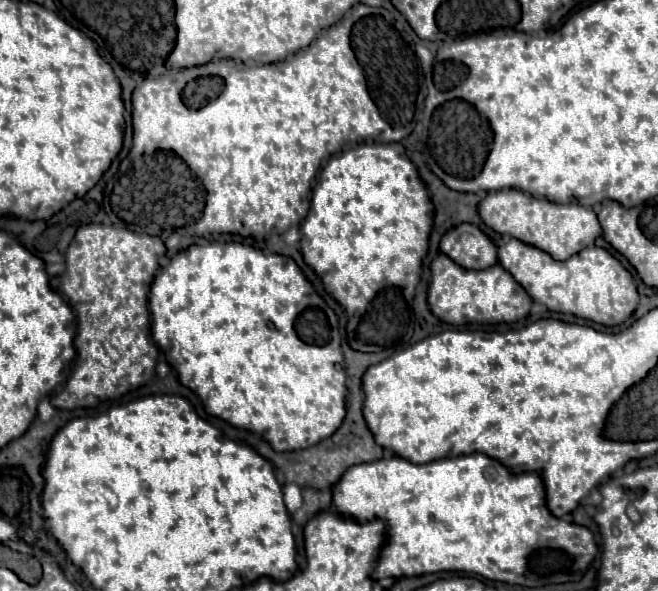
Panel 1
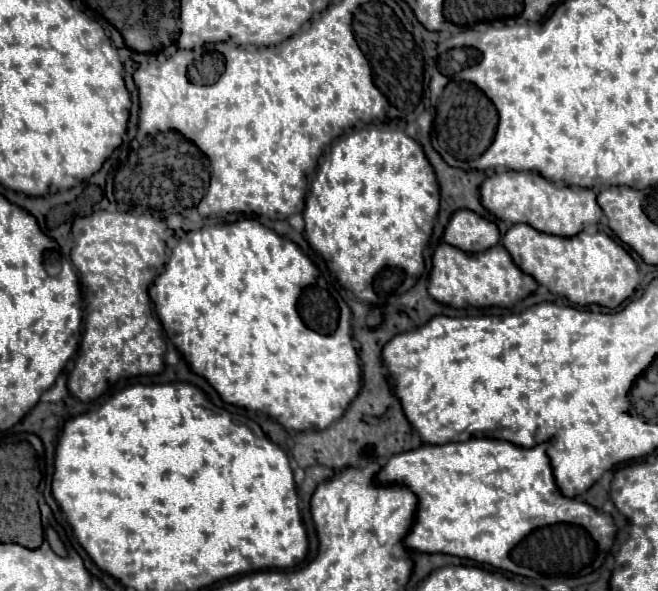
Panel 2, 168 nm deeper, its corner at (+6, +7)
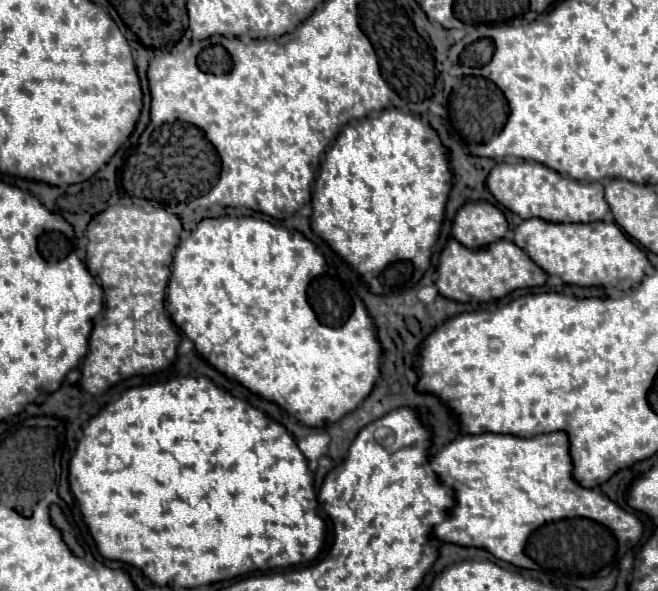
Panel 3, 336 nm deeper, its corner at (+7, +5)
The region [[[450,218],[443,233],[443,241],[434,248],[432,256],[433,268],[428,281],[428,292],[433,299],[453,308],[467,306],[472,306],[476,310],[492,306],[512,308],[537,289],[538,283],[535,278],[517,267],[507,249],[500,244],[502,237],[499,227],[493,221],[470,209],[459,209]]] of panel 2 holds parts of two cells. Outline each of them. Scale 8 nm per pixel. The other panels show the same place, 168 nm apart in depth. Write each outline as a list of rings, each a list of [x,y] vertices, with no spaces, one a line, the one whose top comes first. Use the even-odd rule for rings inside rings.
[[[459,209],[452,214],[443,233],[443,241],[469,254],[500,244],[499,227],[476,211]]]
[[[442,241],[434,248],[432,258],[433,268],[428,281],[429,295],[441,304],[453,308],[467,306],[472,306],[476,310],[492,306],[512,308],[538,287],[532,275],[517,267],[503,244],[469,254]]]

